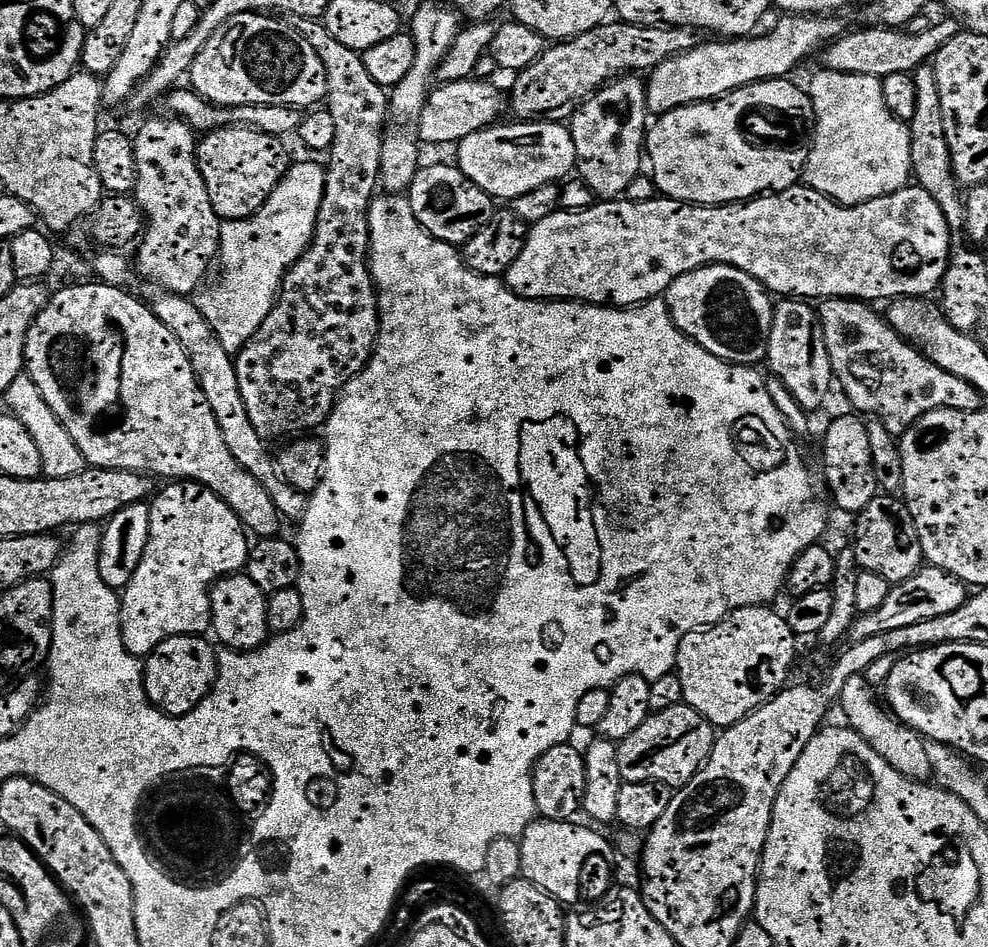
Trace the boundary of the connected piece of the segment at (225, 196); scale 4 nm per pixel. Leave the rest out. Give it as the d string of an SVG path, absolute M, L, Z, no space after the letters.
M220 128L205 135L196 149L196 161L202 174L202 182L206 182L206 190L210 193L210 203L221 221L248 220L272 197L272 192L284 178L286 163L280 153L281 141L275 136L267 136L264 132L255 132L252 128Z

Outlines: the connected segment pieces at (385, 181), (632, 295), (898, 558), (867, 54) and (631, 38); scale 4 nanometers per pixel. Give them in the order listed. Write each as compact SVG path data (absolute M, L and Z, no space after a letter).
M424 4L412 16L410 35L414 42L414 66L410 66L410 74L402 78L388 97L388 118L390 123L384 130L382 146L382 166L380 167L380 188L388 194L404 194L420 173L420 119L428 95L432 93L434 81L437 79L440 63L462 31L462 20L451 7L443 8L440 4Z
M798 183L784 192L777 192L766 196L758 196L755 200L745 200L738 204L722 204L719 206L697 206L695 204L683 204L680 200L669 200L657 198L645 204L633 204L627 198L610 200L607 202L596 202L591 208L584 212L565 212L557 210L550 214L550 218L544 218L542 222L531 225L526 238L526 246L522 248L522 254L518 256L518 262L510 266L506 277L506 283L514 294L521 296L524 300L542 300L551 302L554 300L570 300L582 304L599 304L606 308L634 308L641 304L647 304L649 300L663 297L669 286L684 274L690 274L694 270L704 268L708 264L725 264L734 266L750 278L754 278L768 289L769 293L776 298L795 298L805 302L823 302L825 300L862 300L865 302L891 302L902 300L905 296L917 298L928 298L932 291L939 289L944 283L944 275L948 269L948 255L952 253L954 234L948 229L946 218L926 194L918 186L909 186L898 190L894 194L886 194L882 198L874 198L865 204L837 204L828 196L822 195L818 190Z
M887 494L877 495L870 506L864 512L859 513L855 520L856 545L854 545L854 551L857 569L886 578L888 584L899 586L910 578L917 576L920 573L920 569L925 567L926 561L922 550L922 538L918 538L918 526L914 526L914 518L903 499Z
M944 18L944 21L933 23L930 30L923 34L910 34L906 30L893 30L879 26L864 29L862 32L849 31L840 39L823 49L823 67L829 72L842 74L862 74L870 78L884 80L890 74L915 73L917 68L929 63L962 30L962 25L955 18Z
M605 22L600 27L586 34L576 36L573 40L556 42L530 65L526 71L515 77L516 85L510 96L510 112L520 122L568 122L579 112L590 97L596 95L605 84L625 74L650 74L662 62L678 58L696 47L698 36L690 28L642 28L638 24L623 22Z

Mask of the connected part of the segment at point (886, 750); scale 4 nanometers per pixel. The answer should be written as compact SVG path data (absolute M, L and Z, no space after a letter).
M863 674L848 678L838 701L839 708L846 718L847 727L859 734L878 754L885 758L900 774L908 780L929 783L932 780L933 767L927 755L924 738L912 728L900 723L885 707L876 702L876 694Z

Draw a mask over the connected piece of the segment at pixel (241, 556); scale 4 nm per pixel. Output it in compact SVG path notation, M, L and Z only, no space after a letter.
M168 482L163 486L165 488L155 493L150 504L150 538L146 542L146 554L142 554L134 578L130 578L120 596L122 642L126 642L130 654L137 658L147 658L162 642L175 636L204 636L212 626L212 587L224 576L243 573L250 551L250 536L244 525L234 510L209 488L191 482Z

